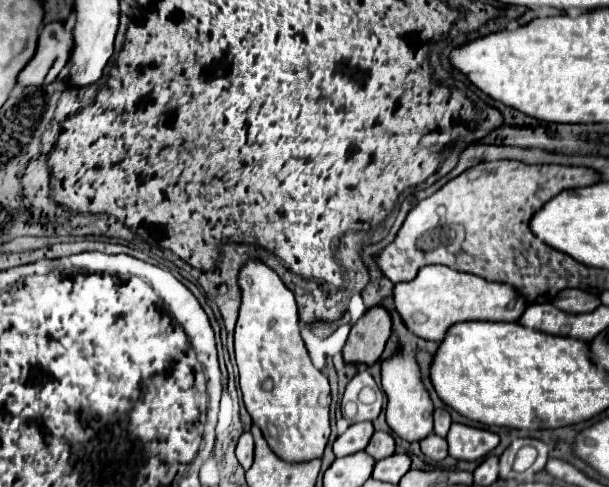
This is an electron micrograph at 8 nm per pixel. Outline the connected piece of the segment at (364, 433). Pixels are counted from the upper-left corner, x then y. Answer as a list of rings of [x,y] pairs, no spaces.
[[[357,422],[351,424],[333,444],[333,452],[337,458],[341,456],[349,456],[355,454],[359,450],[365,450],[365,446],[369,444],[373,436],[373,424],[371,422]]]

